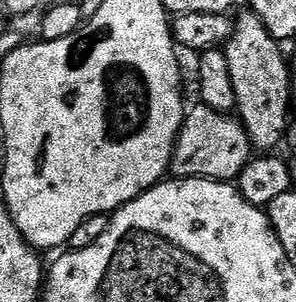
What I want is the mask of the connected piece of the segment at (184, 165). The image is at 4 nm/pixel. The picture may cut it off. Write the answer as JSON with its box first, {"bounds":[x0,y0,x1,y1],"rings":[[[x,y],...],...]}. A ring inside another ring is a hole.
{"bounds":[171,105,254,181],"rings":[[[203,105],[189,110],[180,127],[180,136],[176,138],[176,149],[172,152],[171,174],[178,179],[219,179],[221,181],[239,180],[242,169],[254,157],[252,138],[239,118],[223,111],[215,111]]]}

